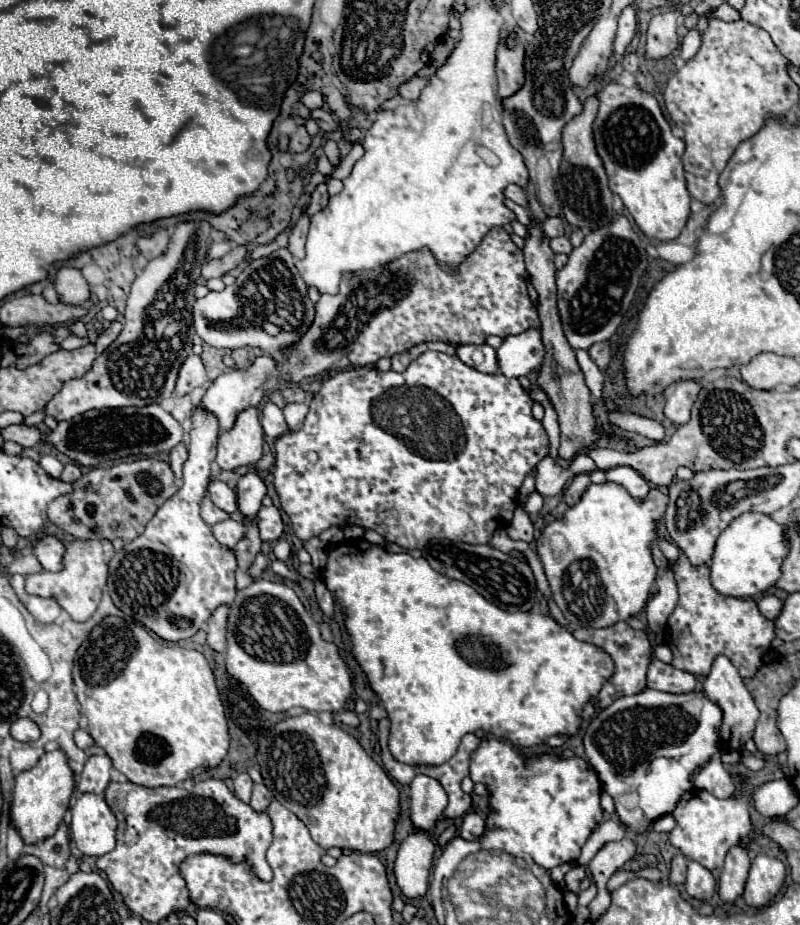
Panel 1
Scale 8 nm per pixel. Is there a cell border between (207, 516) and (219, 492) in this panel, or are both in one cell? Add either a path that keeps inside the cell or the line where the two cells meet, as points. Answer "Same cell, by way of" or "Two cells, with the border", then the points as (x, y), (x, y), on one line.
Two cells, with the border (207, 495), (218, 508), (221, 508), (223, 511), (226, 511), (230, 515)

